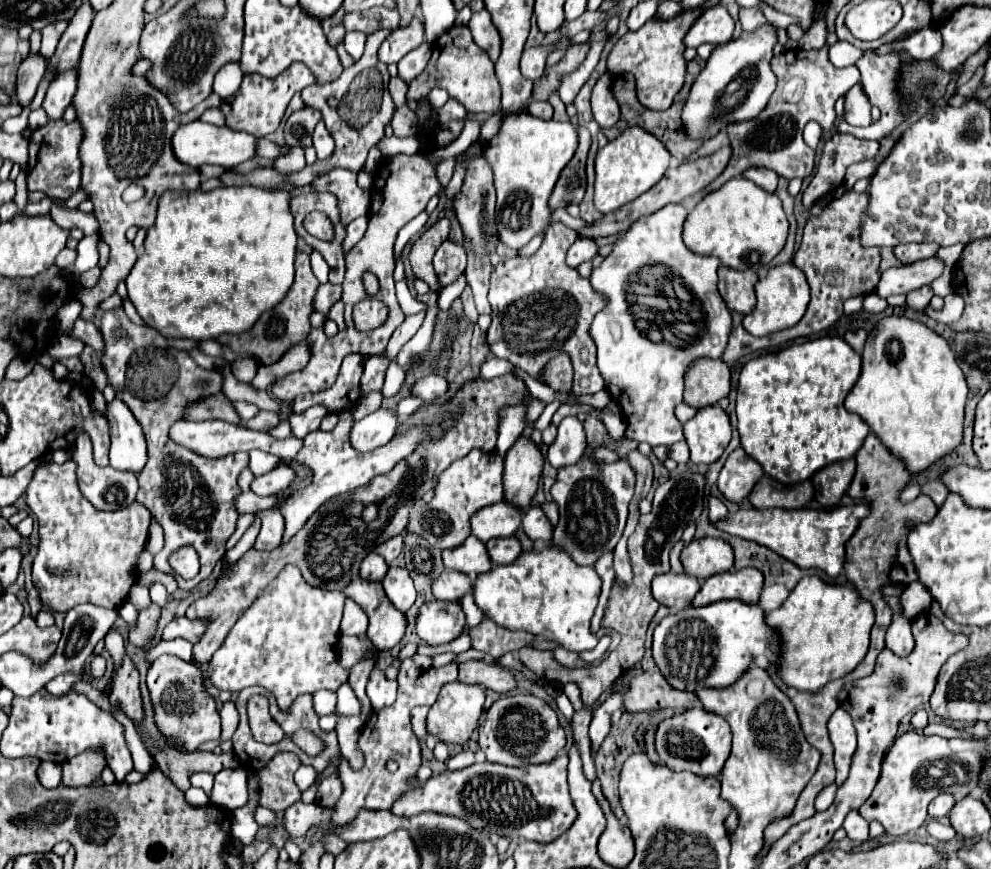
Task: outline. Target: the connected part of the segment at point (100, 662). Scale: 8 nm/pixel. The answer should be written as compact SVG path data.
M94 655L92 663L90 663L90 671L92 671L94 679L102 679L102 675L106 671L106 659L102 655Z

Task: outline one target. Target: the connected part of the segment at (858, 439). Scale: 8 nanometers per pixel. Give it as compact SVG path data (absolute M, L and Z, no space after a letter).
M820 337L748 361L740 371L736 395L738 433L744 451L762 465L766 475L784 485L806 481L822 465L852 459L868 435L868 425L844 409L844 399L858 381L860 371L862 357L842 337Z

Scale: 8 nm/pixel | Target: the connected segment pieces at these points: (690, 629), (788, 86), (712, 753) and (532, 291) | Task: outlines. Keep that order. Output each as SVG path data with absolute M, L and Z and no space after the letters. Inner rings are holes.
M732 599L664 617L654 629L652 653L660 673L674 689L694 693L702 687L722 689L734 685L758 655L766 655L776 665L780 661L780 635L768 627L760 605L746 605Z
M828 33L828 43L818 51L804 51L792 49L782 53L780 57L772 59L772 71L778 77L778 87L772 93L766 109L750 121L744 123L730 123L728 135L732 143L732 159L724 173L710 183L702 195L720 189L728 179L742 175L748 167L768 167L776 171L784 179L806 179L814 169L814 151L806 147L802 139L802 129L808 121L818 121L822 129L834 127L836 111L834 103L846 95L858 81L858 69L846 67L838 69L828 59L828 47L836 43L836 33Z
M694 707L660 721L654 745L662 765L674 771L690 771L700 777L714 777L720 775L724 761L730 755L730 739L730 727L720 715Z
M554 223L546 229L546 237L534 255L518 255L494 267L488 295L492 305L488 345L496 357L508 359L536 381L542 381L546 361L554 359L558 353L568 353L574 367L572 393L592 395L604 389L604 381L596 367L596 345L590 337L590 321L598 309L606 307L606 297L594 291L588 279L566 265L566 251L576 239L574 229Z

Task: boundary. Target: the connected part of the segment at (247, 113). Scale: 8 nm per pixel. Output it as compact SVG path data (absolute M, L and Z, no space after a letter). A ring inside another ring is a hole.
M294 63L288 71L284 71L276 79L266 79L262 75L246 75L244 85L240 87L240 91L236 93L236 99L232 103L232 117L226 119L228 127L234 131L246 131L258 139L274 133L280 127L284 111L286 111L290 99L294 97L294 93L298 93L304 87L314 85L314 83L316 83L314 73L310 73L310 69L302 63Z

